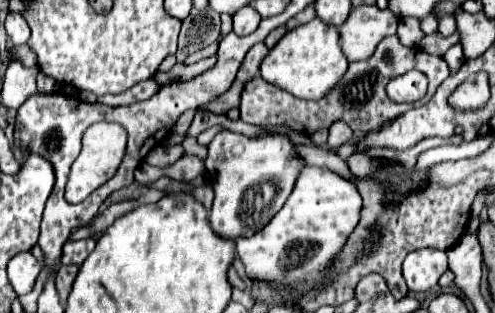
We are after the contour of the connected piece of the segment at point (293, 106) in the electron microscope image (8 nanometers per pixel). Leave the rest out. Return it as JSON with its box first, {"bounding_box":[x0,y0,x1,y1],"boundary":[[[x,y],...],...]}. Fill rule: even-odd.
{"bounding_box":[239,35,449,137],"boundary":[[[393,35],[379,43],[377,53],[371,55],[371,59],[351,63],[347,75],[343,77],[343,83],[339,83],[339,87],[335,87],[335,91],[331,91],[331,95],[327,95],[325,99],[305,101],[299,97],[291,97],[291,93],[279,89],[277,85],[271,85],[267,81],[263,81],[261,77],[255,77],[243,89],[239,109],[241,109],[241,119],[251,125],[269,125],[271,123],[273,127],[287,127],[287,129],[299,131],[303,137],[309,137],[311,133],[315,133],[317,129],[323,129],[323,127],[329,129],[335,121],[345,121],[355,133],[371,133],[371,131],[377,131],[381,125],[407,113],[409,109],[425,105],[433,97],[437,87],[443,83],[443,79],[447,79],[447,77],[449,77],[449,67],[443,61],[443,57],[427,55],[419,47],[407,49]],[[385,55],[391,57],[389,59],[391,63],[385,61]],[[409,69],[423,71],[429,77],[429,91],[423,99],[419,99],[415,103],[395,103],[387,97],[385,87],[393,77],[399,77],[399,75],[407,73]]]}

